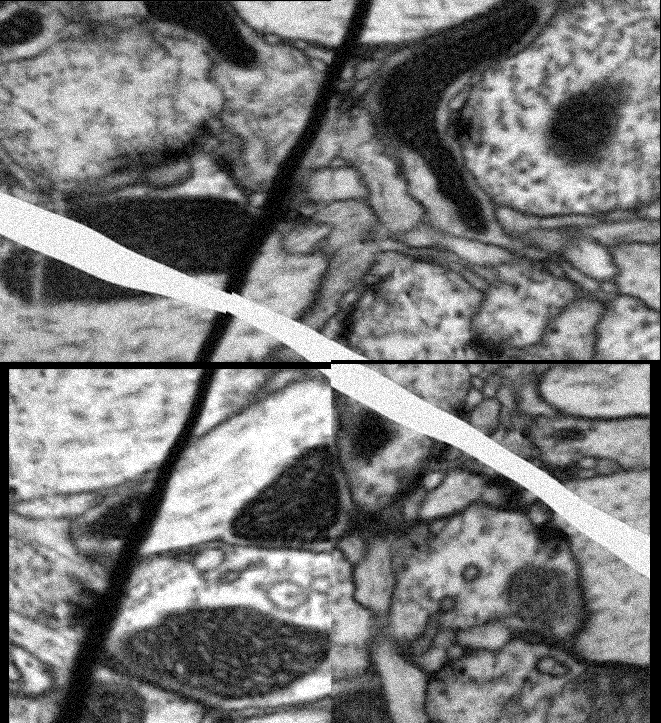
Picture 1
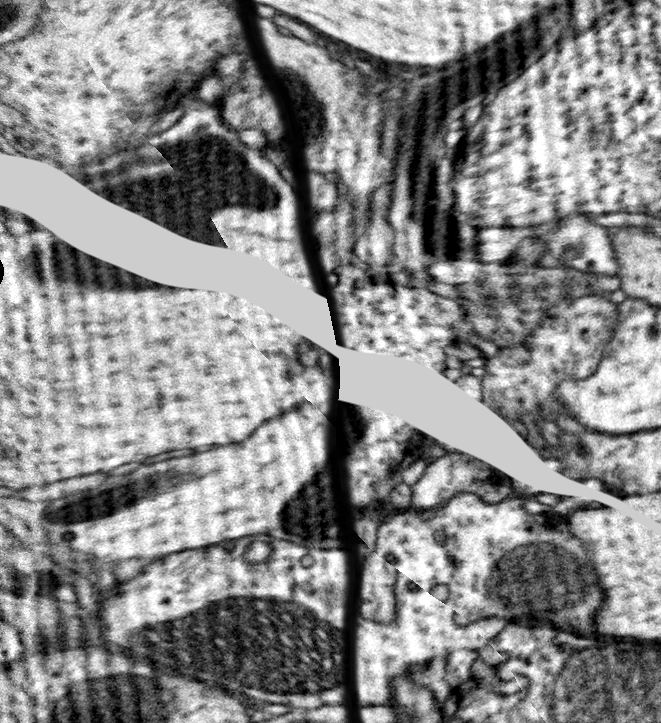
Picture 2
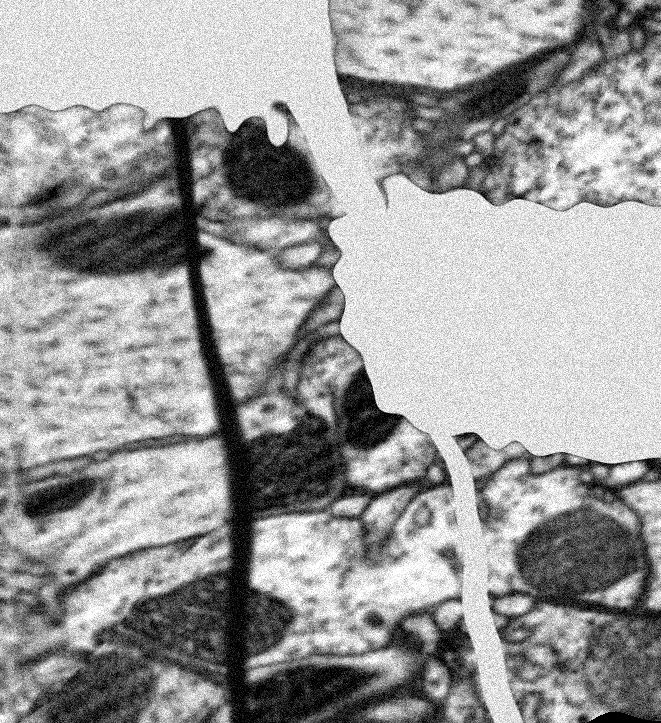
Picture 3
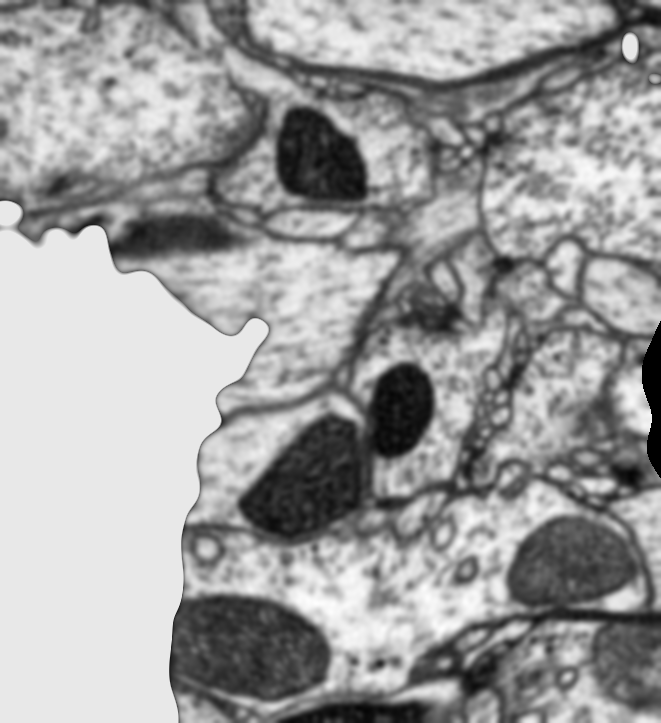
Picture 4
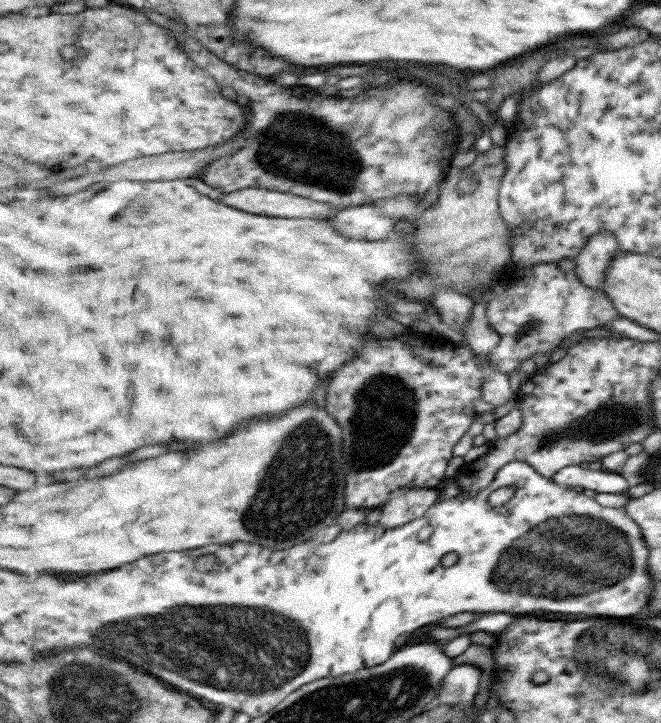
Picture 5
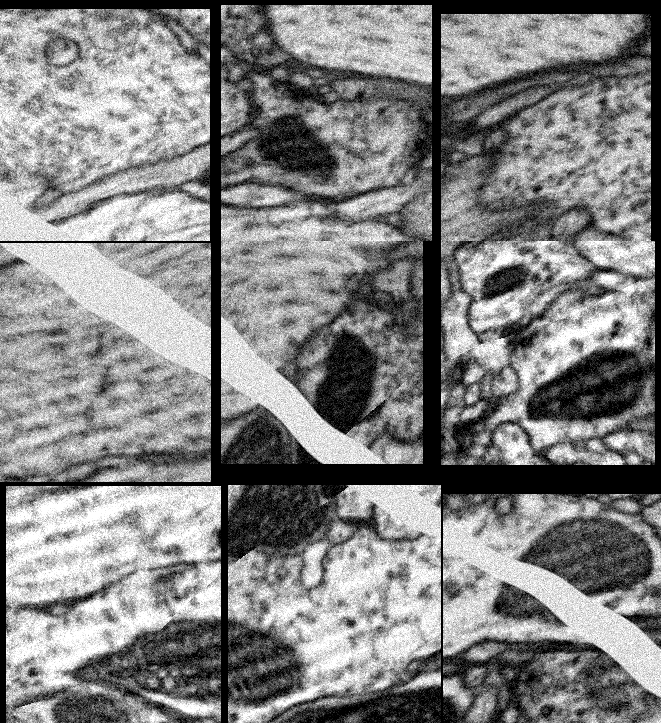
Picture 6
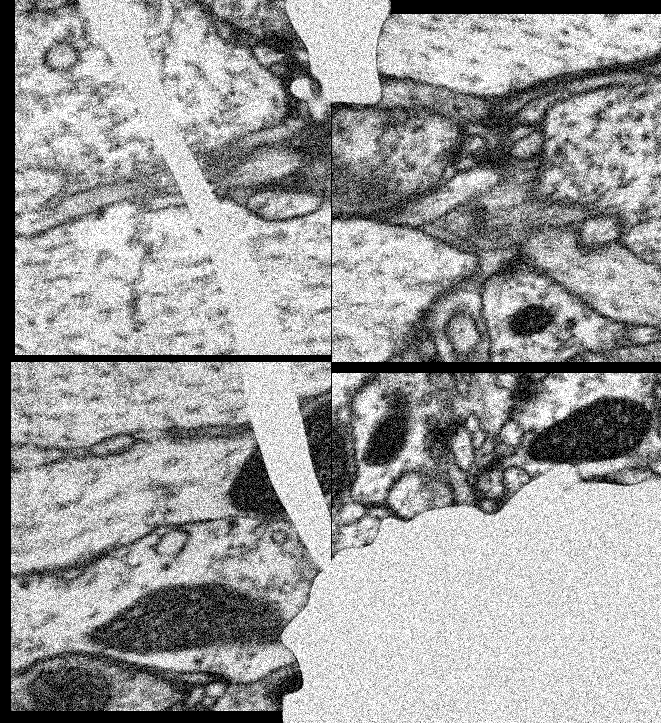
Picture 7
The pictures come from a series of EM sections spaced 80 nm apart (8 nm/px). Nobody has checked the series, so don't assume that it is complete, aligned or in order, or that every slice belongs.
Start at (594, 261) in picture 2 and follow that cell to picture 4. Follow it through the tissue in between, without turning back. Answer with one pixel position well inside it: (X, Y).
(568, 262)

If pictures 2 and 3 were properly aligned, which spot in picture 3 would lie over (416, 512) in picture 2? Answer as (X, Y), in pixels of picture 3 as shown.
(442, 489)

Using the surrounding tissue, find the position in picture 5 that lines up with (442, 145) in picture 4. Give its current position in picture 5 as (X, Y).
(459, 137)

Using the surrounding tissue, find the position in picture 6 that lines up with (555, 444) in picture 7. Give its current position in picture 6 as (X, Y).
(555, 400)

